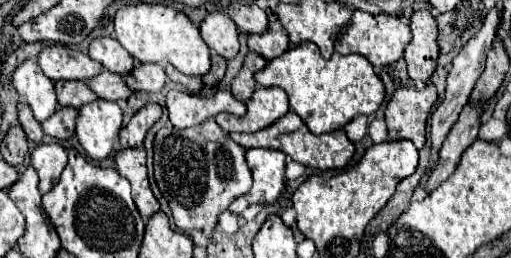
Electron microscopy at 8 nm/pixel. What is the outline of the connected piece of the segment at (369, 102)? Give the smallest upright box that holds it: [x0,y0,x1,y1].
[256,43,384,135]

